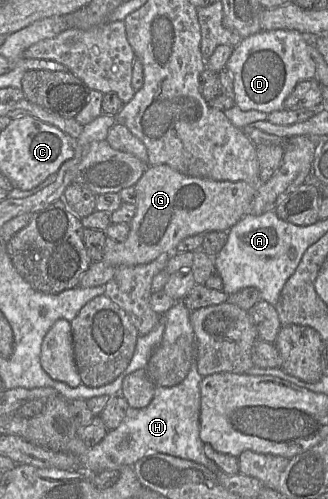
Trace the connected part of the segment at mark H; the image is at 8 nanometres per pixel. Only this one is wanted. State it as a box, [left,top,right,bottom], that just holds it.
[78,362,219,473]

